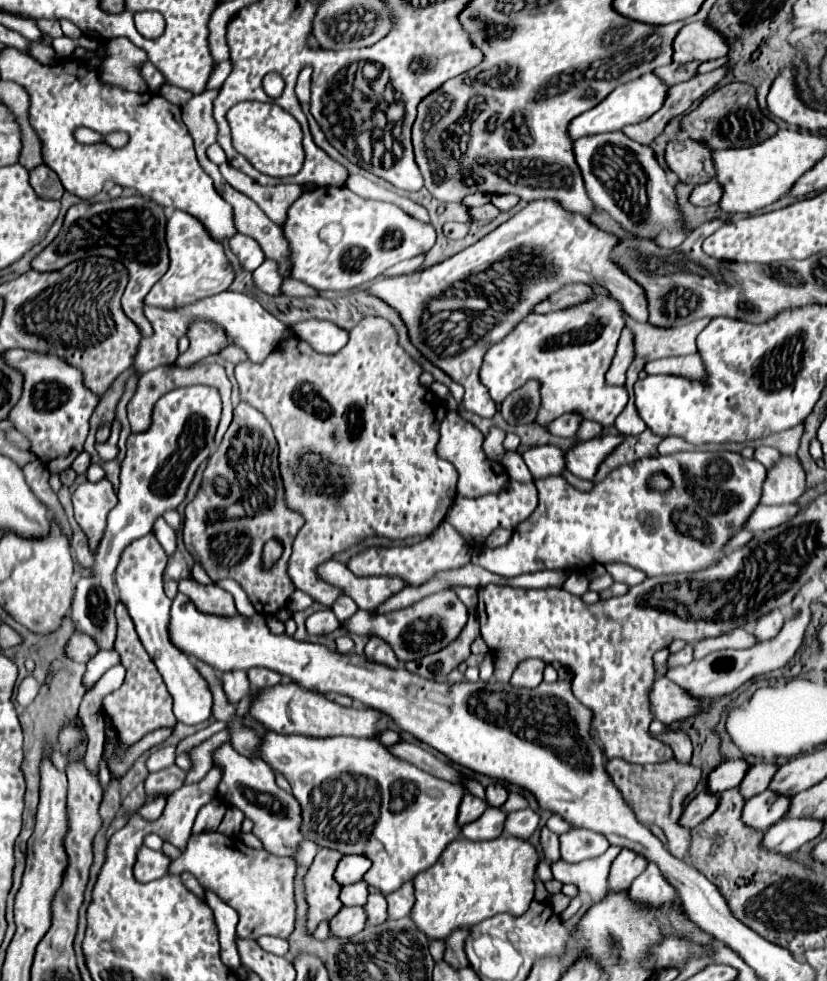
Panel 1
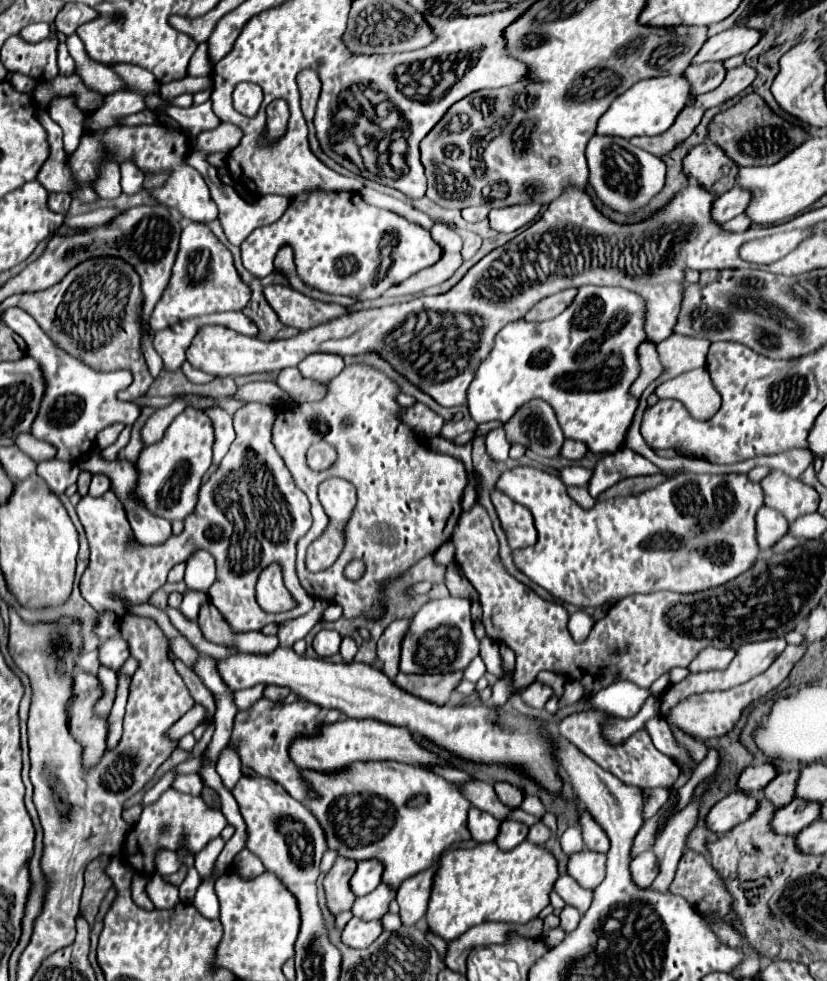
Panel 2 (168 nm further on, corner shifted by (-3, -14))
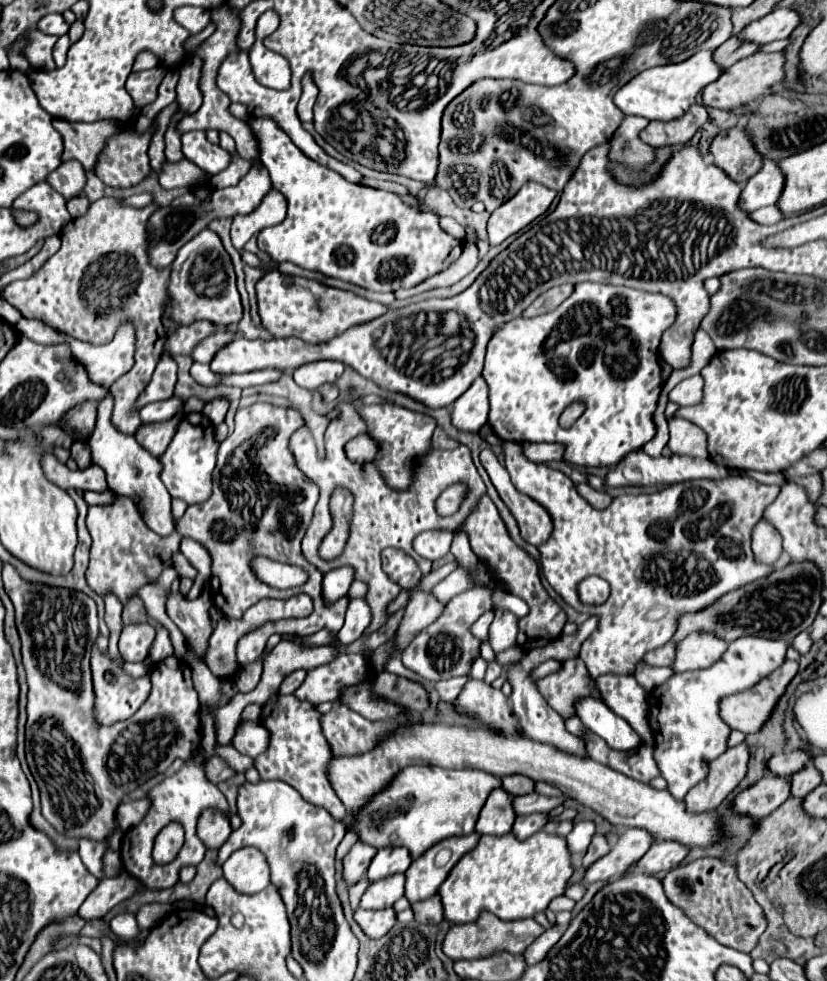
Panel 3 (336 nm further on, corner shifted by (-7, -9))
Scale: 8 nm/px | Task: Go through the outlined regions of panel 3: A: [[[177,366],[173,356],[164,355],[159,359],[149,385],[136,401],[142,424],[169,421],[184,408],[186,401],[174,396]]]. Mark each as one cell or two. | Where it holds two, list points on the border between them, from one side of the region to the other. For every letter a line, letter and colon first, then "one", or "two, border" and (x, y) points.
A: two, border (173, 396), (171, 395), (155, 402), (148, 402), (140, 408)

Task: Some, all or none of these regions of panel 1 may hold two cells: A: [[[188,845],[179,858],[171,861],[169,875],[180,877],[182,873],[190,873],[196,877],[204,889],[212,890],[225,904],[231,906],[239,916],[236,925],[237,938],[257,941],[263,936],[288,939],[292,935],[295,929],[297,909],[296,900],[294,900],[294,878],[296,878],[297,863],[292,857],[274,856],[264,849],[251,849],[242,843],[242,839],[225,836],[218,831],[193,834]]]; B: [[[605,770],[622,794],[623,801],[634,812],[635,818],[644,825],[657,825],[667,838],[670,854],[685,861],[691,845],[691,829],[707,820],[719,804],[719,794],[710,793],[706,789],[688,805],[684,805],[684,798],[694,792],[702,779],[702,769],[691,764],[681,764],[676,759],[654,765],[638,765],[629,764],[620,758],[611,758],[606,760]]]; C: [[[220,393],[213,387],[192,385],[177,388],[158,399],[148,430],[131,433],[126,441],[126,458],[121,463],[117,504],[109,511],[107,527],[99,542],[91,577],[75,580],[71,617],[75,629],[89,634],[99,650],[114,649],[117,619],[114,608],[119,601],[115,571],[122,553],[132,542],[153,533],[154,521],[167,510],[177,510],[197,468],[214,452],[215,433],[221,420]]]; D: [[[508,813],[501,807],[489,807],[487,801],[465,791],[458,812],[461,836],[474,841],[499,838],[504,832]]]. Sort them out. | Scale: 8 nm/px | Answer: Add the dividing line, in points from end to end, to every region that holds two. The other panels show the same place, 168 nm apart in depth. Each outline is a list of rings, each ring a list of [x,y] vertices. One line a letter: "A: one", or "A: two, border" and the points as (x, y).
A: one
B: two, border (685, 806), (678, 818), (678, 822), (690, 829)
C: one
D: two, border (489, 807), (474, 821), (465, 823), (461, 827)

